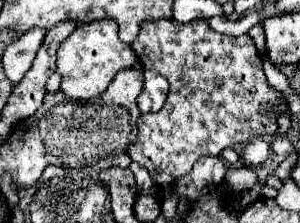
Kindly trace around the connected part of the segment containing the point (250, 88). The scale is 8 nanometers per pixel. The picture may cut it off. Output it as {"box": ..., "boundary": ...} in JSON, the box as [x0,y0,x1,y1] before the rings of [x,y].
{"box":[127,19,279,207],"boundary":[[[147,19],[141,23],[137,39],[131,43],[139,63],[145,69],[153,69],[167,77],[169,95],[161,111],[141,115],[137,119],[139,137],[127,149],[127,155],[145,167],[153,181],[169,191],[163,199],[163,205],[177,207],[179,197],[173,191],[173,185],[179,177],[187,175],[193,163],[203,155],[217,157],[225,147],[237,143],[249,143],[255,137],[269,137],[277,131],[277,117],[265,117],[265,101],[277,101],[279,91],[275,91],[263,73],[263,59],[257,53],[255,43],[249,35],[229,37],[213,31],[207,19],[193,19],[189,23],[179,23],[173,19]]]}

